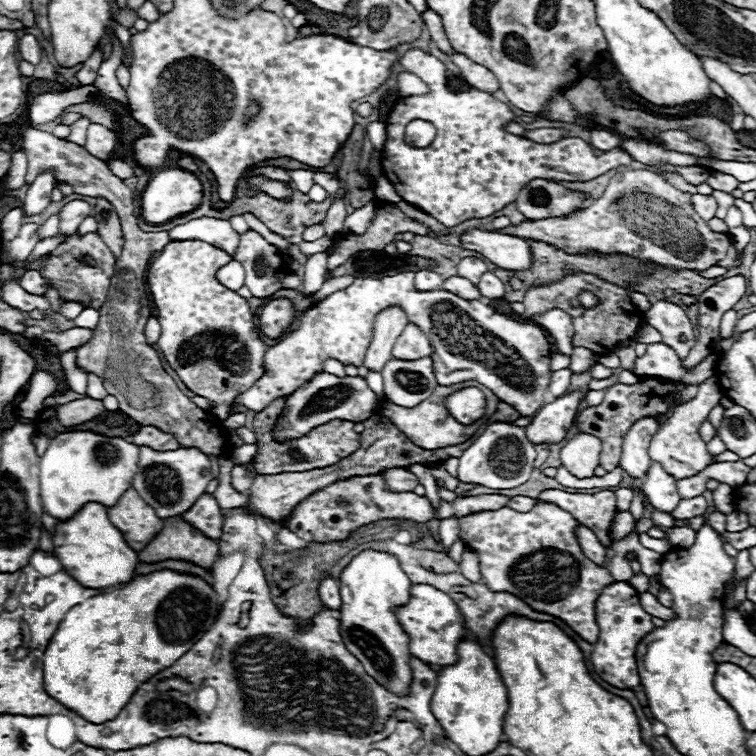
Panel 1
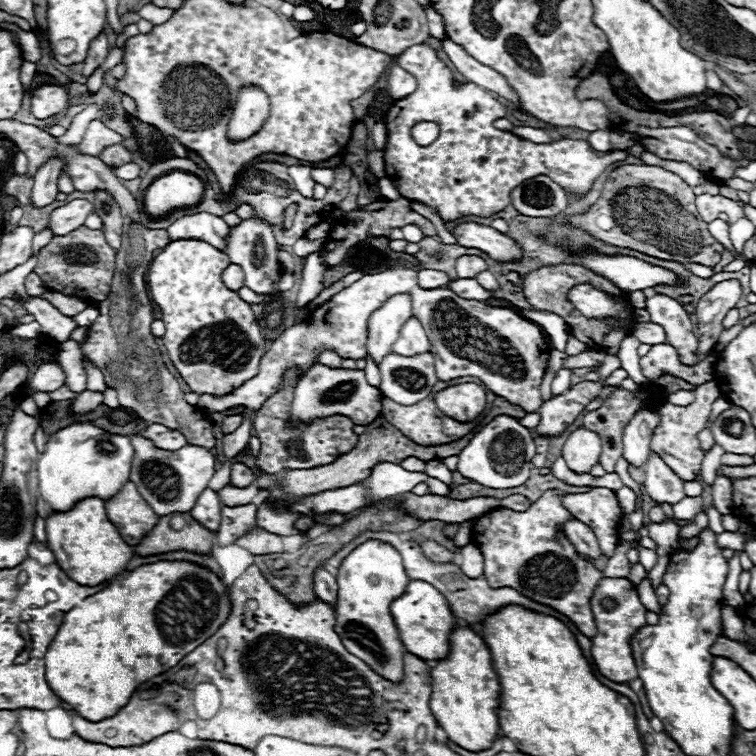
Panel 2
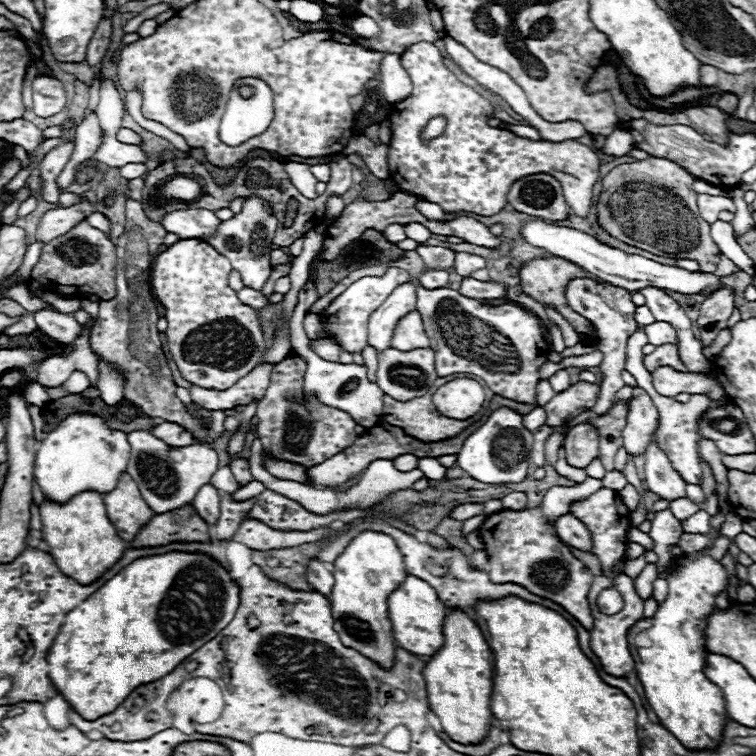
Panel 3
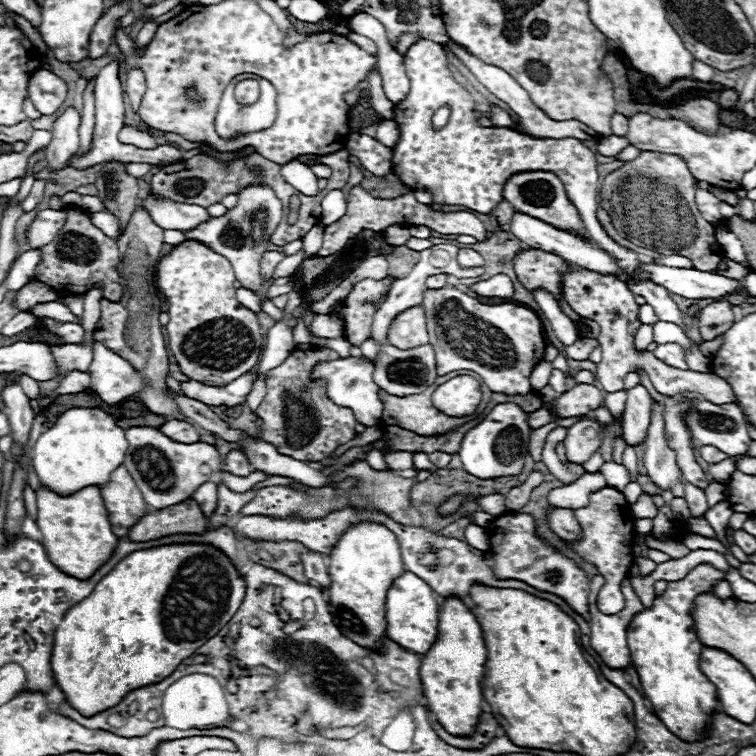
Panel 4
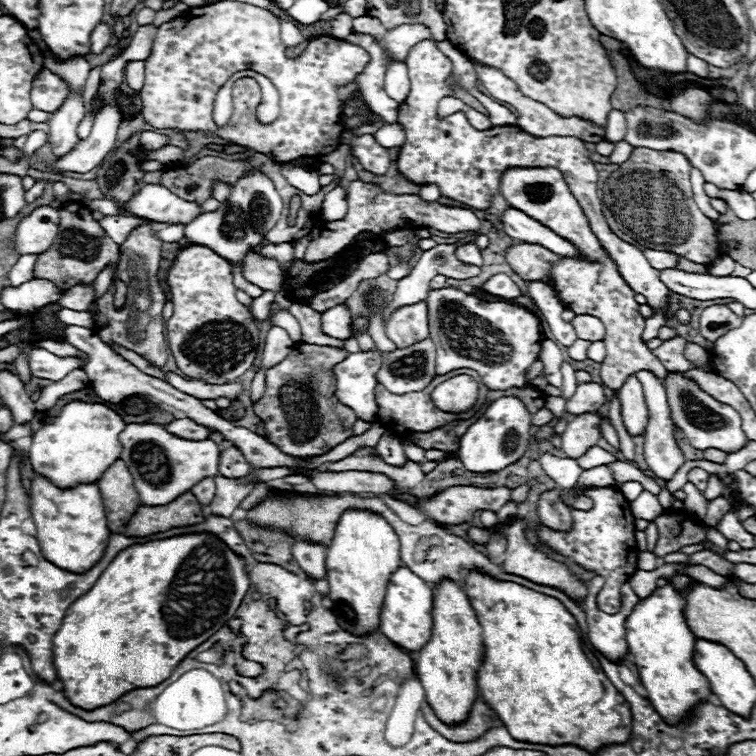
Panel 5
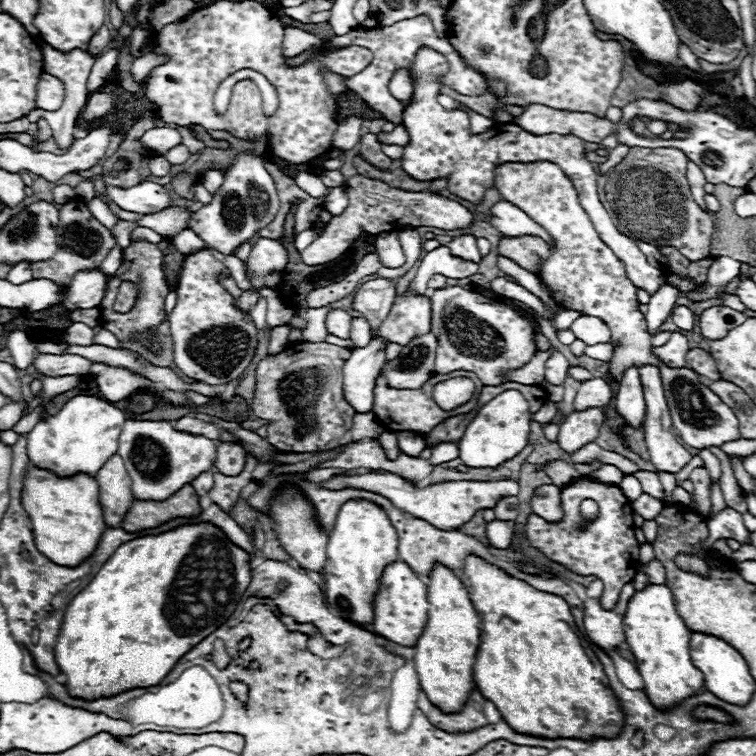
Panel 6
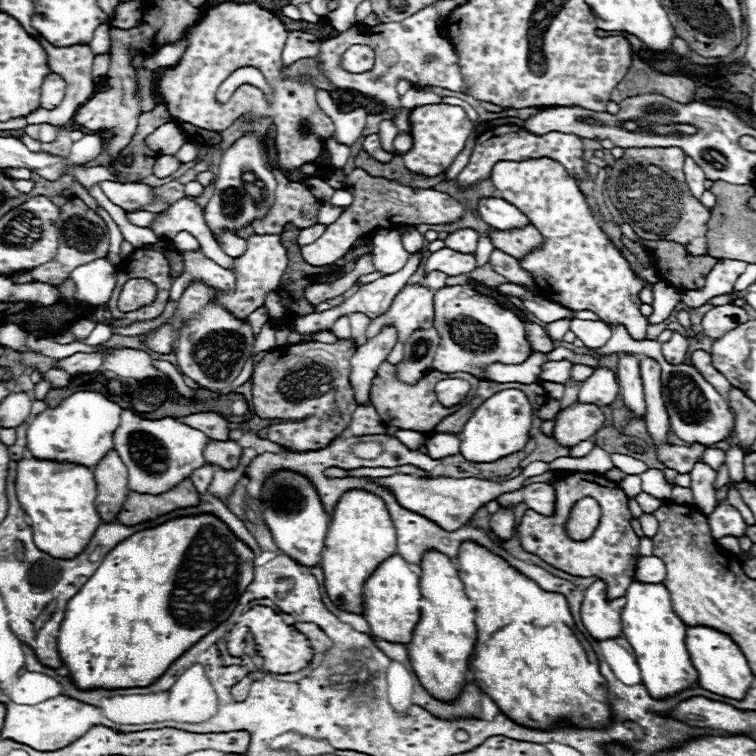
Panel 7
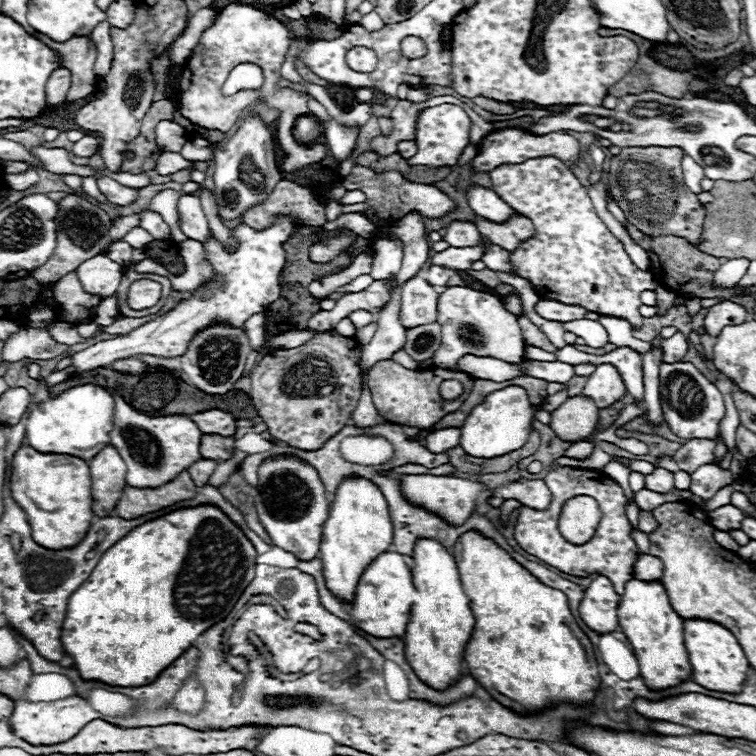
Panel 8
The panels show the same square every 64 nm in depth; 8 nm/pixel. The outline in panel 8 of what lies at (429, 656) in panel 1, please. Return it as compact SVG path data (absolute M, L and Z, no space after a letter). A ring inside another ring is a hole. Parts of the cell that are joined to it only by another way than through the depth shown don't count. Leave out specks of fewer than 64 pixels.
M384 552L362 574L356 600L352 604L352 614L362 622L360 628L376 638L404 638L414 602L416 588L404 556L398 552Z

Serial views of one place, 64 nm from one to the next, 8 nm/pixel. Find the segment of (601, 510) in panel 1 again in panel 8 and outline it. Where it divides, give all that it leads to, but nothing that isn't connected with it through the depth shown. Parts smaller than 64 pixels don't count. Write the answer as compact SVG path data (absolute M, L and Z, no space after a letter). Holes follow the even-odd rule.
M552 464L550 474L544 478L550 492L552 492L552 502L548 510L534 510L528 506L520 506L520 514L514 526L514 536L516 542L528 552L544 560L546 564L572 574L572 576L590 576L590 574L600 574L606 576L614 590L618 594L624 594L624 586L628 580L634 578L634 562L640 554L634 538L632 538L632 526L626 518L626 496L624 490L608 478L600 470L578 470L578 468L560 468ZM576 496L592 496L602 510L602 520L594 532L594 536L586 544L570 544L564 540L564 536L558 532L558 518L562 512L562 506Z

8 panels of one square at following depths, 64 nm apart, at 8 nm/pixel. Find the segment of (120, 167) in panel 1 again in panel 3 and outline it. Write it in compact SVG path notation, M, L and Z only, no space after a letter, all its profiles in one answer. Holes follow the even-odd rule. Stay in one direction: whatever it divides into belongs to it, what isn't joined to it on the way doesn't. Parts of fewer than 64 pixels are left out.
M126 164L120 168L120 176L126 180L134 180L134 178L142 178L148 172L148 168L144 164Z

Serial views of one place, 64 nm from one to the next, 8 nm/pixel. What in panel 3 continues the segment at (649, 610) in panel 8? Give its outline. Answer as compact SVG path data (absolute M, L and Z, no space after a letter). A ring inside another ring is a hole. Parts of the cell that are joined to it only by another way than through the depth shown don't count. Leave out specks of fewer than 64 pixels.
M704 548L696 554L684 554L674 560L676 572L666 578L668 582L668 596L662 604L658 604L658 610L654 618L642 618L638 624L634 624L628 632L628 646L632 652L632 658L636 662L636 674L644 686L646 700L650 708L656 712L660 718L662 726L684 744L688 750L716 750L718 744L722 742L724 726L728 722L728 712L726 712L726 700L712 684L706 674L706 636L704 630L708 626L710 614L716 610L716 596L726 588L728 584L728 572L726 568L710 556L710 548Z

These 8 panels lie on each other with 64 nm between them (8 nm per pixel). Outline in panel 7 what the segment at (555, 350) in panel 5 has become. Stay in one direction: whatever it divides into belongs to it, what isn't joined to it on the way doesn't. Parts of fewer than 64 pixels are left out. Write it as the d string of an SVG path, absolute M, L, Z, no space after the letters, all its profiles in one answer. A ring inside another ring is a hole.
M552 360L542 366L540 380L564 384L566 380L570 380L570 370L572 370L572 364L568 360Z

